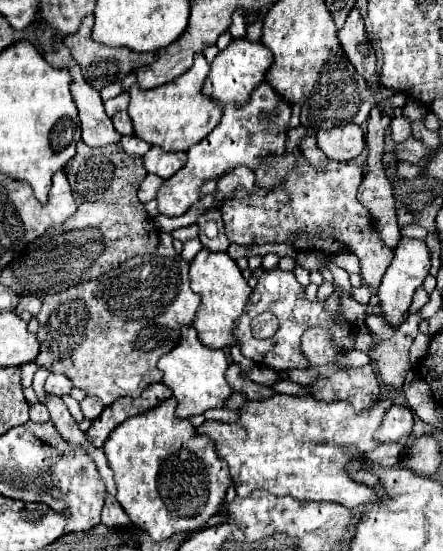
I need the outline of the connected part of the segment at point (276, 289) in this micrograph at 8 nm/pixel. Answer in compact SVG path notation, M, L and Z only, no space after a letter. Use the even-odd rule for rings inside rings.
M278 266L272 268L272 270L264 270L258 278L258 284L256 288L252 290L250 294L250 302L246 304L246 310L240 318L240 324L236 326L236 338L238 338L238 344L240 344L240 350L246 358L254 360L254 362L260 362L264 366L270 366L278 372L284 372L284 370L294 370L294 368L308 368L308 360L300 348L302 344L302 334L308 330L308 328L322 328L322 330L328 330L330 332L330 338L332 342L338 346L338 350L354 350L354 342L356 342L356 336L354 336L354 328L352 328L352 322L346 320L340 312L340 292L332 292L330 298L326 298L324 302L320 300L314 300L310 302L304 294L304 288L298 284L298 280L294 278L292 272L284 272L280 270ZM262 312L272 312L276 314L280 326L276 330L274 336L270 338L264 338L264 340L258 340L252 336L252 330L250 330L250 322L254 316L262 314Z

